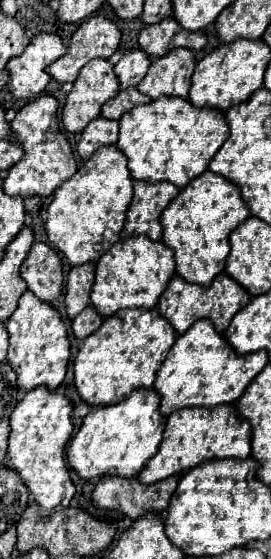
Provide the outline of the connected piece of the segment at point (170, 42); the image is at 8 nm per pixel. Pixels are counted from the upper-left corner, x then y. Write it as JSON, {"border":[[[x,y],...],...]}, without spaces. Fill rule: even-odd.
{"border":[[[165,18],[159,24],[145,26],[139,32],[139,48],[149,56],[165,56],[173,48],[189,48],[201,50],[207,44],[207,36],[203,32],[185,32],[173,18]]]}

